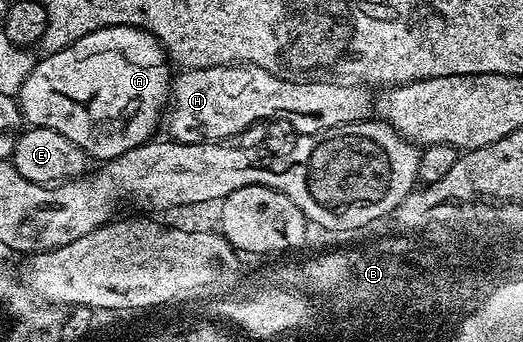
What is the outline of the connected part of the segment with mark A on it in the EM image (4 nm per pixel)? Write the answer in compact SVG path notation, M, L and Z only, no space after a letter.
M128 24L96 28L63 50L42 57L34 63L16 95L21 106L21 119L26 125L63 134L63 138L75 142L86 157L93 159L94 156L97 162L114 160L119 154L127 154L127 150L154 139L156 132L153 131L162 123L171 95L171 61L161 41L152 32L130 28Z

